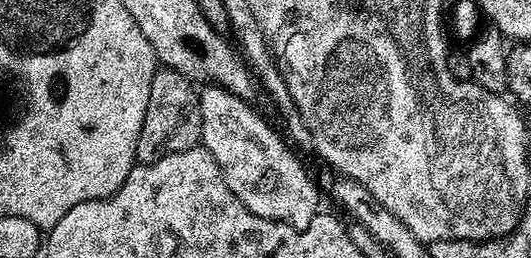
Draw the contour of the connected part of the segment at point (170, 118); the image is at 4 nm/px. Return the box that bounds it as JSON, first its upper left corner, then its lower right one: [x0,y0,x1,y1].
[136,67,202,164]

